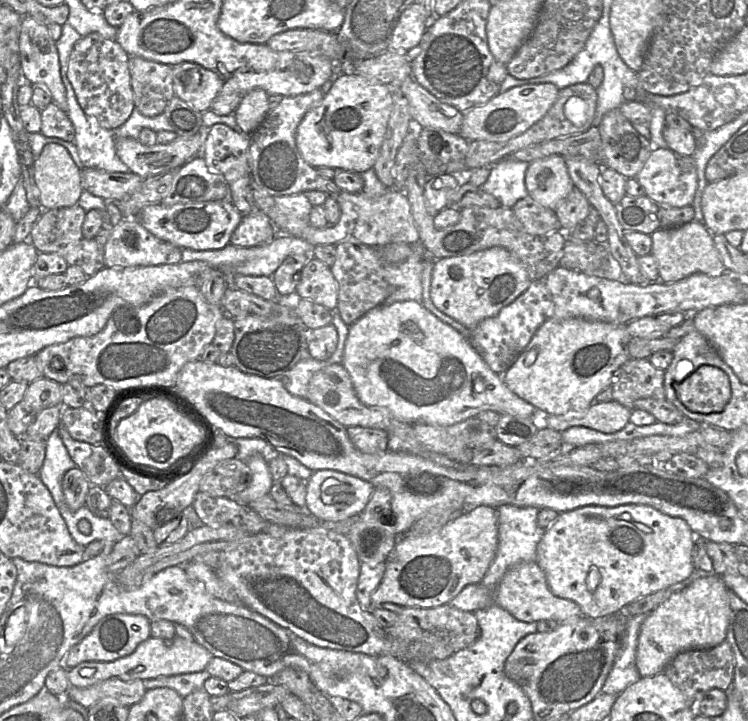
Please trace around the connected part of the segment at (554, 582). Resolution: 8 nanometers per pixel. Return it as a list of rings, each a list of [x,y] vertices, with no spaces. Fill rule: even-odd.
[[[584,506],[560,513],[544,530],[536,549],[536,563],[545,574],[552,594],[576,603],[586,617],[602,618],[621,615],[619,613],[630,603],[688,579],[695,569],[693,545],[694,533],[683,519],[665,515],[651,506]],[[591,570],[596,570],[600,577],[600,584],[594,591],[586,586]]]

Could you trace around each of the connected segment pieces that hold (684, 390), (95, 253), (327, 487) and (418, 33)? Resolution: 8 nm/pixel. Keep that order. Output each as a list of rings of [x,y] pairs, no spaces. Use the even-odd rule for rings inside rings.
[[[702,365],[675,387],[679,401],[701,414],[721,412],[731,397],[727,374],[720,368]]]
[[[78,204],[70,207],[43,210],[34,223],[28,240],[39,253],[57,253],[66,260],[68,265],[81,267],[88,277],[104,268],[105,265],[103,248],[94,238],[86,239],[82,234],[82,224],[85,214],[86,211]]]
[[[317,470],[306,480],[306,511],[323,522],[357,516],[366,507],[375,487],[368,481],[336,470]]]
[[[414,2],[400,16],[388,49],[409,54],[411,58],[411,54],[416,50],[426,30],[426,12],[420,4]]]

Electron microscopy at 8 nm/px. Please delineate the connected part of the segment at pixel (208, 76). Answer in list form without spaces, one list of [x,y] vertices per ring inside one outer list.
[[[183,62],[172,66],[174,94],[199,112],[210,109],[224,81],[212,70]]]

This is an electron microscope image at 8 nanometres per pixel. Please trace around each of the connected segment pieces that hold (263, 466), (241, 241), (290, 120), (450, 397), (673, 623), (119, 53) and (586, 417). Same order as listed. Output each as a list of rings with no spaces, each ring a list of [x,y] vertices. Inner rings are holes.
[[[255,453],[245,462],[251,471],[251,481],[246,489],[229,499],[240,505],[248,506],[250,502],[269,494],[273,479],[269,472],[268,462],[260,453]]]
[[[253,212],[243,215],[239,225],[230,238],[230,244],[249,248],[268,244],[277,236],[277,230],[263,212]]]
[[[316,89],[306,94],[283,97],[250,135],[248,161],[255,188],[272,196],[288,196],[312,190],[322,191],[332,198],[344,196],[347,191],[338,187],[333,179],[322,177],[316,168],[302,158],[296,145],[296,131],[300,122],[307,112],[321,103],[325,95],[320,89]]]
[[[413,300],[383,303],[370,309],[354,323],[352,323],[349,326],[341,364],[347,370],[356,395],[364,405],[384,408],[397,419],[406,422],[426,423],[437,426],[449,426],[470,417],[475,417],[480,412],[485,410],[496,411],[499,414],[505,413],[511,416],[528,418],[532,421],[532,416],[537,409],[530,403],[521,399],[506,386],[503,381],[502,375],[496,374],[489,368],[489,366],[475,351],[475,349],[471,346],[465,336],[463,336],[450,325],[442,322],[439,318],[437,318],[434,314],[427,310],[422,303]]]
[[[714,574],[694,580],[650,612],[641,624],[636,666],[641,677],[663,673],[666,666],[681,652],[712,649],[726,640],[730,617],[728,588]]]
[[[98,33],[82,36],[74,44],[69,56],[66,75],[80,107],[107,130],[121,126],[135,108],[129,58],[116,40],[107,39]]]
[[[614,400],[593,402],[583,413],[548,415],[546,427],[562,432],[572,426],[583,426],[603,433],[614,433],[629,422],[631,412]]]

